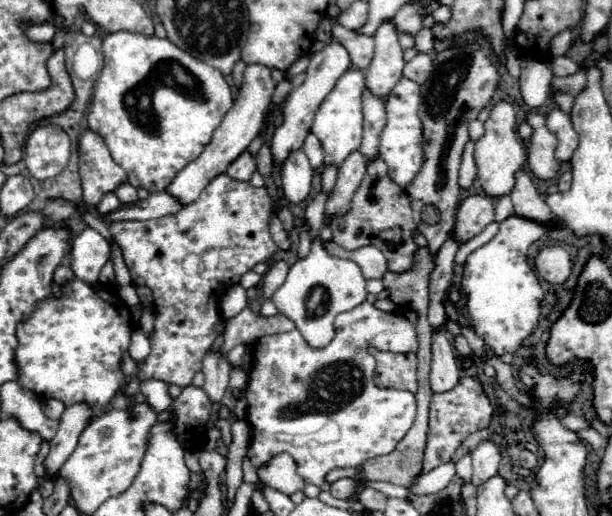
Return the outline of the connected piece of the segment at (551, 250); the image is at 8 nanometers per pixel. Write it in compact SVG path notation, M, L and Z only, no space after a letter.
M546 246L536 256L536 274L550 284L562 284L572 270L568 252L562 246Z

